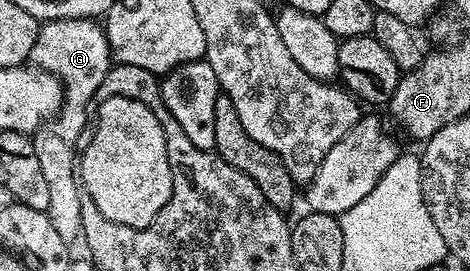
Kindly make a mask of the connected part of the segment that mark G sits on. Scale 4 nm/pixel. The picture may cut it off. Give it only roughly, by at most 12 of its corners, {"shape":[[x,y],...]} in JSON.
{"shape":[[94,18],[47,20],[30,60],[62,81],[33,133],[66,245],[82,236],[78,139],[112,67]]}

